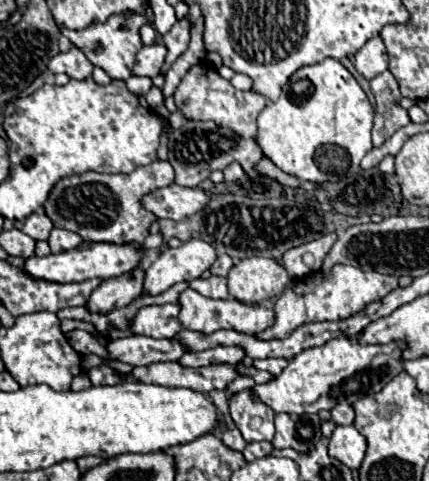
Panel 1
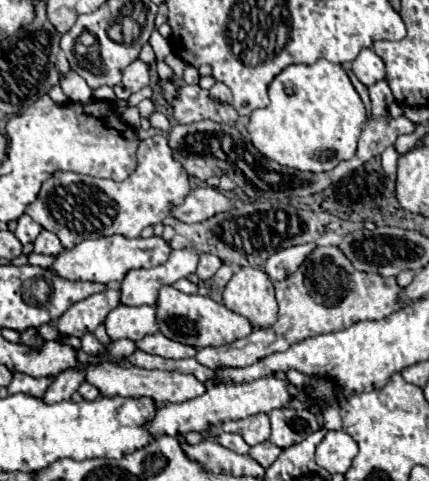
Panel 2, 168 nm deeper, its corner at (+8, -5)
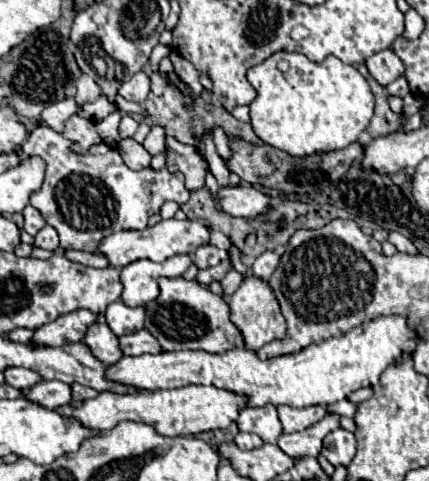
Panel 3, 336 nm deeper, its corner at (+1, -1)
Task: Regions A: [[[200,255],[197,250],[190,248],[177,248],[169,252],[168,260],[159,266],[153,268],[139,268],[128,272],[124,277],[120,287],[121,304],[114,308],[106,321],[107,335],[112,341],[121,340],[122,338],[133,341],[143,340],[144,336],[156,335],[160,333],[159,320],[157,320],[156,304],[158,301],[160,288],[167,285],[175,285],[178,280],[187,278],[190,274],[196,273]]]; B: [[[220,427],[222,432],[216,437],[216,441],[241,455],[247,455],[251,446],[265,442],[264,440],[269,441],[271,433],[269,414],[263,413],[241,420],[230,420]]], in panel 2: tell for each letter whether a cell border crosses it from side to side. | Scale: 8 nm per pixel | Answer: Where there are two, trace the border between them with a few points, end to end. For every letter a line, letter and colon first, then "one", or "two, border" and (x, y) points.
A: two, border (121, 304), (138, 305), (154, 305)
B: two, border (222, 431), (237, 433), (250, 447)

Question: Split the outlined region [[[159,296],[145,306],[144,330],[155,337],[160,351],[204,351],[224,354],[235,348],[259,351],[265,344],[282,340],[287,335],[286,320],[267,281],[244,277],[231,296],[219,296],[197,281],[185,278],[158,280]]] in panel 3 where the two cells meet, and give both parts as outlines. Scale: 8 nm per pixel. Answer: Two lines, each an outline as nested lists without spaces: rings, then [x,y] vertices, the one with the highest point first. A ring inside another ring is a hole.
[[[252,275],[244,277],[237,291],[231,296],[225,296],[225,299],[229,305],[231,322],[241,332],[245,347],[252,352],[257,353],[265,344],[274,340],[282,340],[287,335],[286,320],[267,281],[255,279]]]
[[[185,278],[158,280],[159,296],[145,306],[144,330],[155,337],[160,351],[204,351],[209,354],[224,354],[235,348],[245,348],[239,329],[230,320],[229,305],[225,297],[211,292],[197,281]]]

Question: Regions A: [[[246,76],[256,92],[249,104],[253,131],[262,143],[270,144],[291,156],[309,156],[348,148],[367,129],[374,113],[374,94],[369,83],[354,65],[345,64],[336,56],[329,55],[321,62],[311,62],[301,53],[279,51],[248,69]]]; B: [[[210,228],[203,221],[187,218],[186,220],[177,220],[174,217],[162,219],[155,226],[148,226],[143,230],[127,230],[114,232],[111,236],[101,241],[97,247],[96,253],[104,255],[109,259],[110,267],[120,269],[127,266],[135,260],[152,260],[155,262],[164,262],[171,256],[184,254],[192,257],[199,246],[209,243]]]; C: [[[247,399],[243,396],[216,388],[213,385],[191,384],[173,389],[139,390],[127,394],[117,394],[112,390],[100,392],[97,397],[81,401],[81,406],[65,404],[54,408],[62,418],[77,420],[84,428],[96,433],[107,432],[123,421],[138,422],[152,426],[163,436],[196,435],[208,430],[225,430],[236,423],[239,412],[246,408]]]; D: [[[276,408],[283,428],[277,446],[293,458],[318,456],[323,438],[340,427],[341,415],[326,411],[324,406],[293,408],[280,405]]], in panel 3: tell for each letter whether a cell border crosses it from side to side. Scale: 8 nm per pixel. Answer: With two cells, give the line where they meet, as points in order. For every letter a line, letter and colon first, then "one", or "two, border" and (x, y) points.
A: one
B: one
C: one
D: two, border (326, 411), (315, 423), (302, 430), (283, 433)

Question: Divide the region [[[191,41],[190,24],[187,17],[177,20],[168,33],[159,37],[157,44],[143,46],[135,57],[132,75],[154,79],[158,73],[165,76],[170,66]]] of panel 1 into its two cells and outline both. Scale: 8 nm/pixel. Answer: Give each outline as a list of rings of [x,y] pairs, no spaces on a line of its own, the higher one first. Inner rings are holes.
[[[183,17],[183,19],[177,20],[177,23],[172,26],[170,31],[165,33],[164,36],[160,36],[159,40],[163,42],[167,50],[164,64],[160,68],[161,74],[165,76],[172,63],[188,49],[191,41],[189,19]]]
[[[160,40],[157,44],[143,46],[135,57],[132,75],[154,79],[158,73],[161,73],[160,68],[162,68],[164,64],[166,55],[166,47]]]

